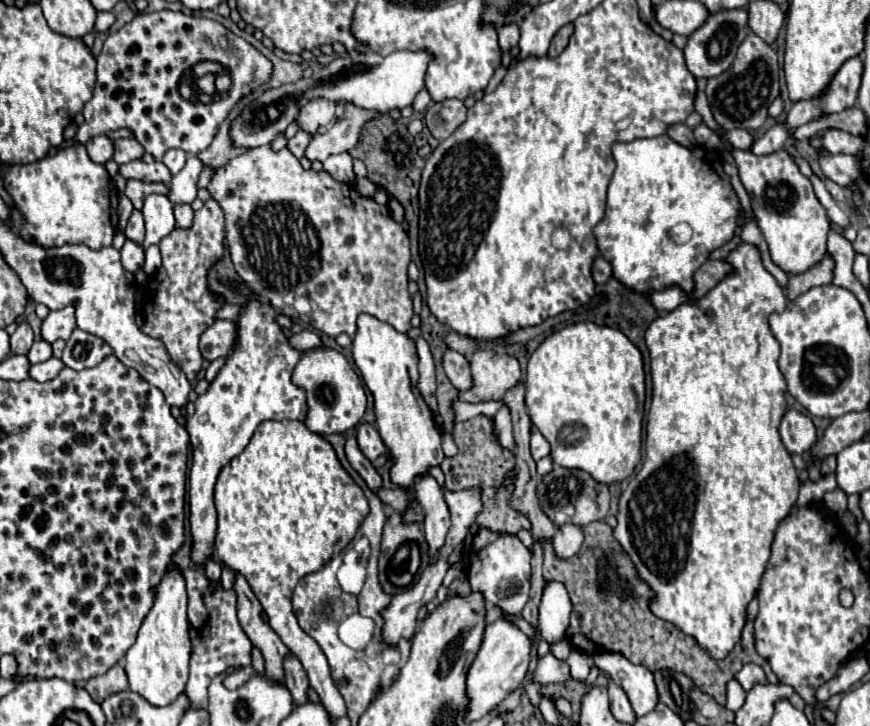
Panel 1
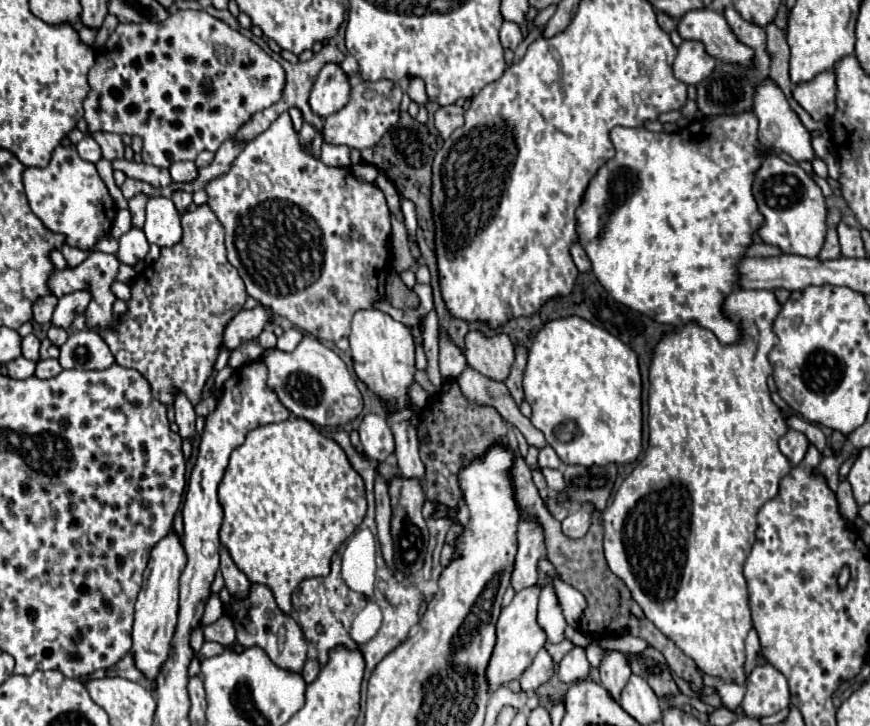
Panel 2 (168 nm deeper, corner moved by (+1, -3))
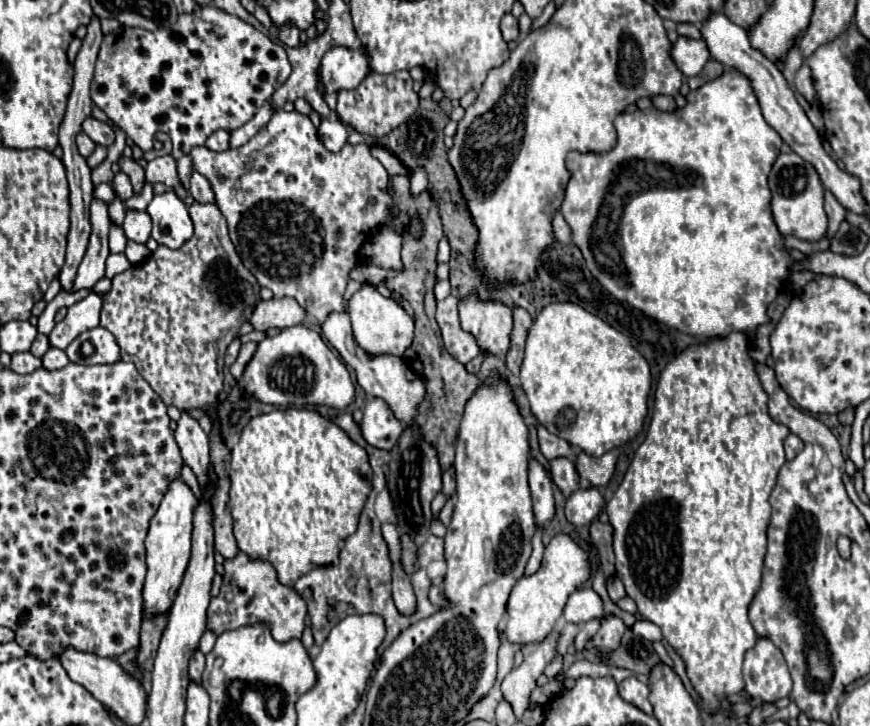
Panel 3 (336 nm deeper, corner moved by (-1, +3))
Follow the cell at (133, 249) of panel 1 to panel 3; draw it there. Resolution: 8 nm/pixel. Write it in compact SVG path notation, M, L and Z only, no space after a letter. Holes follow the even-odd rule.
M128 209L122 229L124 229L128 239L138 241L138 243L146 243L150 237L150 231L152 231L152 219L148 217L146 211Z

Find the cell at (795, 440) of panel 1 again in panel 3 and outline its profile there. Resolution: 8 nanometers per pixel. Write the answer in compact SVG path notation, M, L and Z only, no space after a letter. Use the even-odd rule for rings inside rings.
M788 435L786 439L784 439L784 451L786 451L786 461L792 461L800 451L802 451L802 447L804 447L804 443L802 443L802 439L800 437L796 437L796 435Z

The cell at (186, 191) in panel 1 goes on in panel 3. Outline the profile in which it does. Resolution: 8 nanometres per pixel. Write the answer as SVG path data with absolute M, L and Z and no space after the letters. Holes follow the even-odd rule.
M218 129L212 137L208 137L206 147L212 151L226 151L230 147L230 133L226 129Z

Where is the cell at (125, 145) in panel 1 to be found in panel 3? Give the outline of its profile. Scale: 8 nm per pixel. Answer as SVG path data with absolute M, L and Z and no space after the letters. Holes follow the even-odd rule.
M94 117L84 119L82 131L84 131L84 133L86 133L94 143L98 143L98 145L110 147L110 145L114 143L114 131L112 131L106 123L102 123L102 121L94 119Z

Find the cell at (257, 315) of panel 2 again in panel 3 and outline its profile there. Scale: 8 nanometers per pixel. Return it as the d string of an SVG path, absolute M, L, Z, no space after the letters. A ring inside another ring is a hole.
M282 297L282 299L270 299L258 303L258 307L252 313L250 323L254 325L256 331L266 331L270 327L276 329L286 329L292 325L302 325L306 321L304 309L300 309L298 301L292 301L292 297Z

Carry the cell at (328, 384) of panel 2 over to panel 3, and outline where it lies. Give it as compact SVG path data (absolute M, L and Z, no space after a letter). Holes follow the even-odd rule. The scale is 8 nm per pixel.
M304 325L282 329L278 335L262 339L256 353L248 361L242 377L238 379L240 393L270 405L326 405L346 409L354 401L354 383L346 365L322 341L322 337Z

